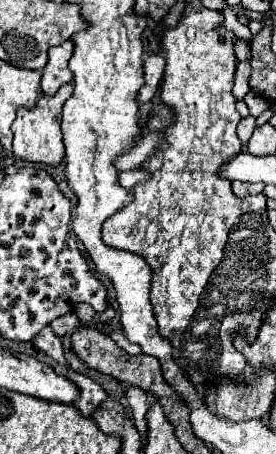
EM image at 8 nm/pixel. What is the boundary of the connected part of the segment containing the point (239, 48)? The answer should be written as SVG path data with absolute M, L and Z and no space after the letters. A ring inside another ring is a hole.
M236 38L234 40L234 52L238 58L242 58L242 62L250 60L252 58L252 52L250 52L250 42L242 40L242 38Z

